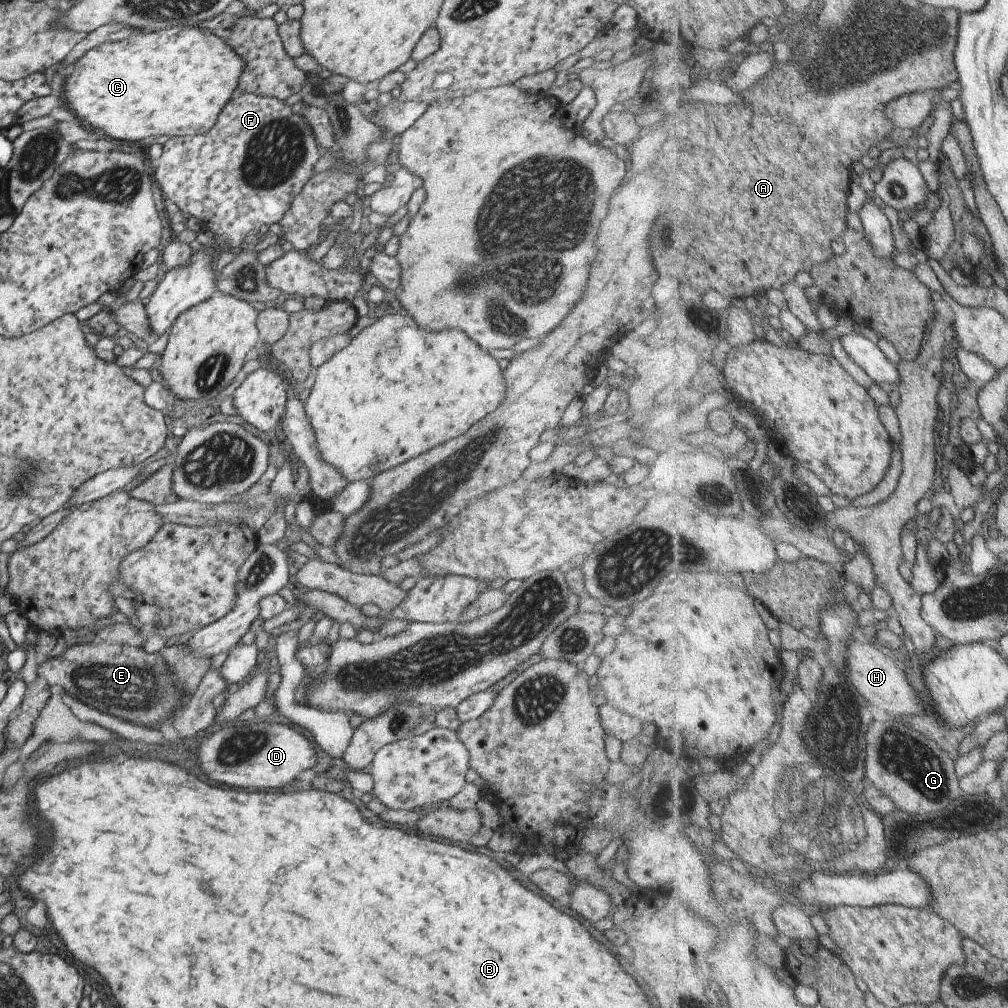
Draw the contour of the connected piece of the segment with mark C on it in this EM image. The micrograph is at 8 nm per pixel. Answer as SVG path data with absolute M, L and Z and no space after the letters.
M175 25L158 31L135 32L120 41L104 42L86 50L63 73L59 93L64 107L89 129L101 130L114 143L144 145L147 138L202 135L209 130L223 105L235 96L243 65L242 58L211 31Z

